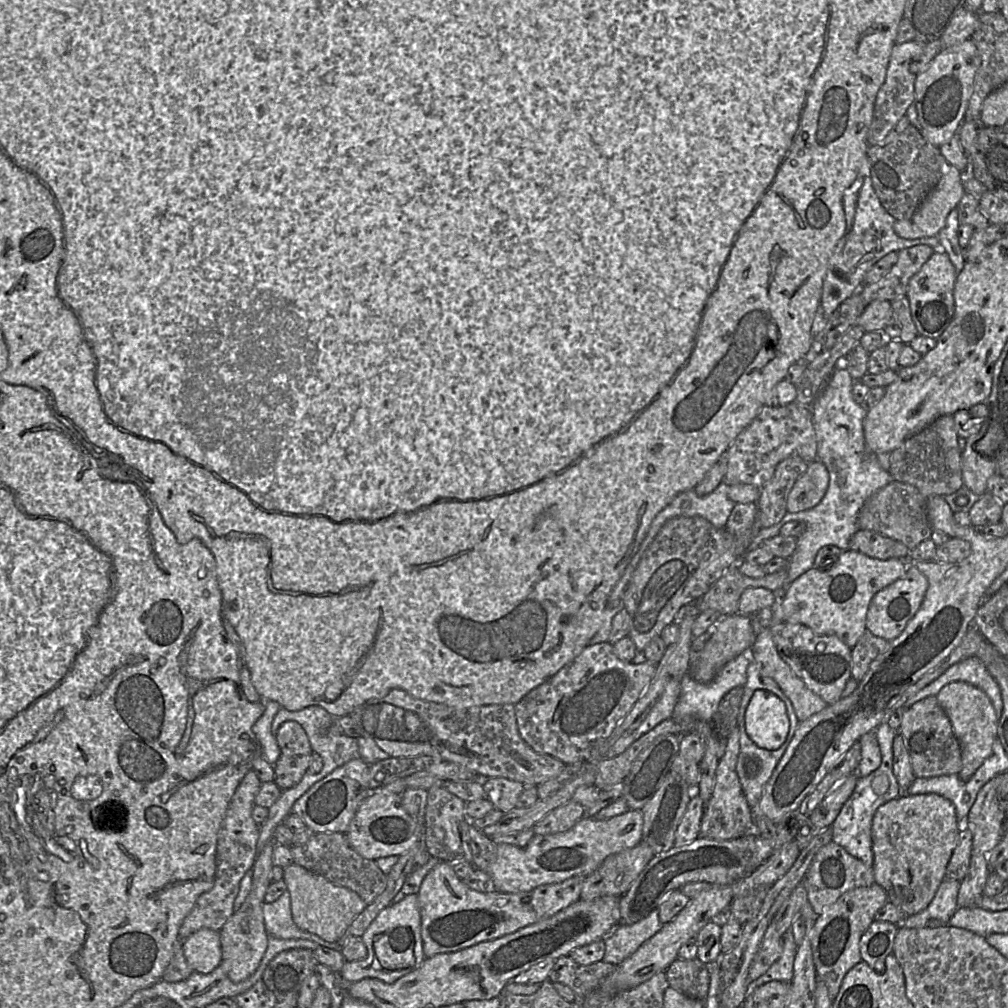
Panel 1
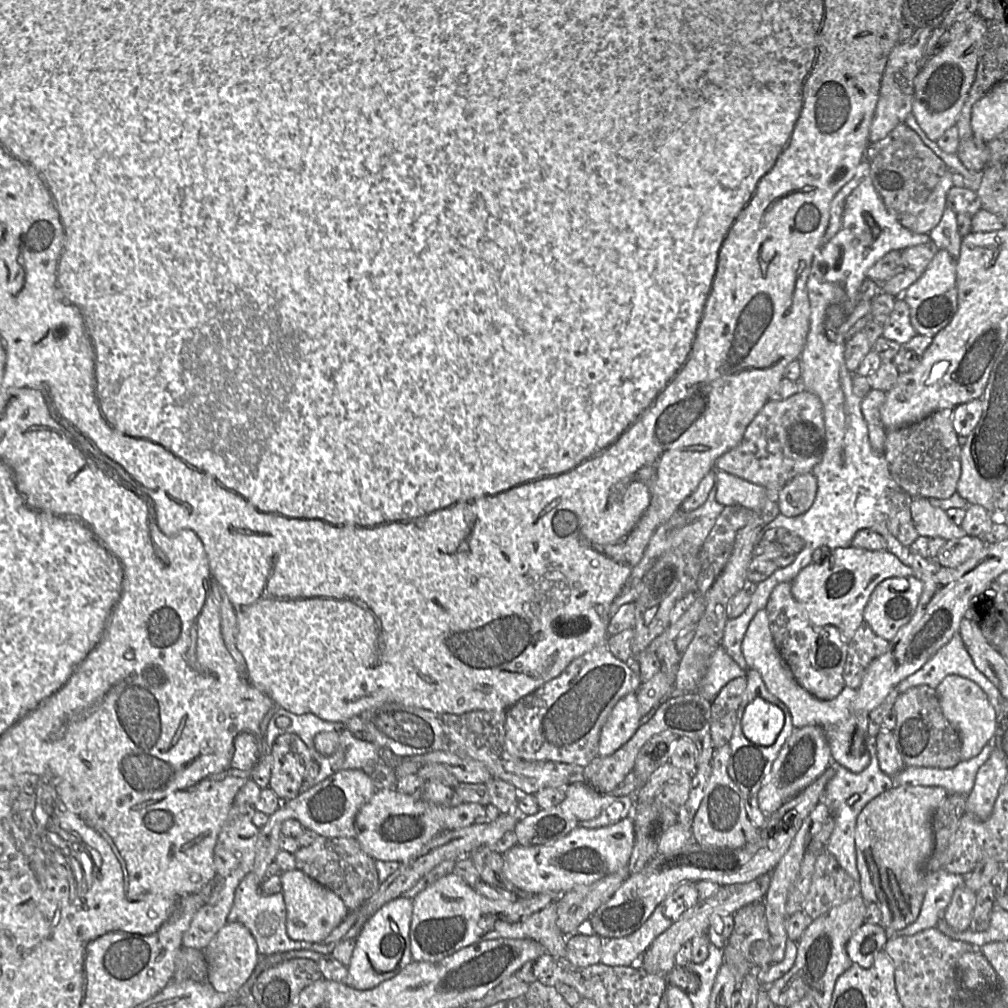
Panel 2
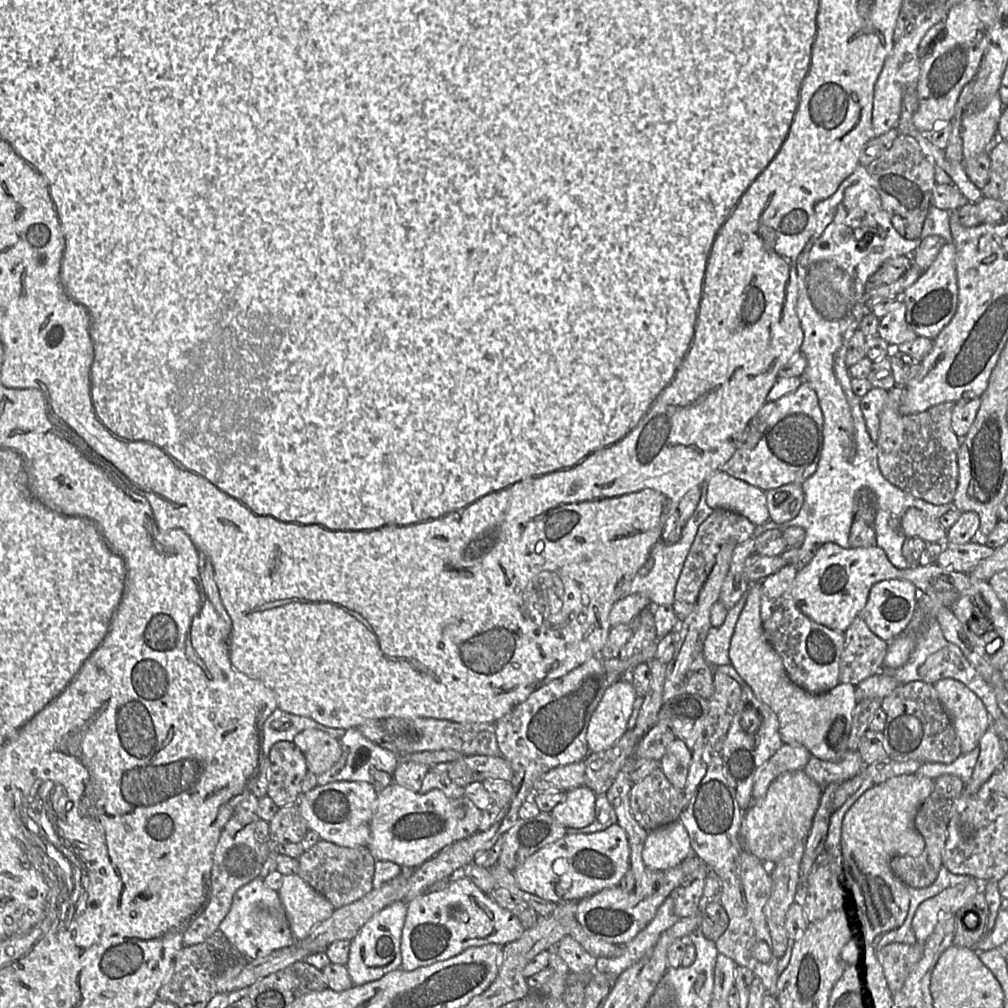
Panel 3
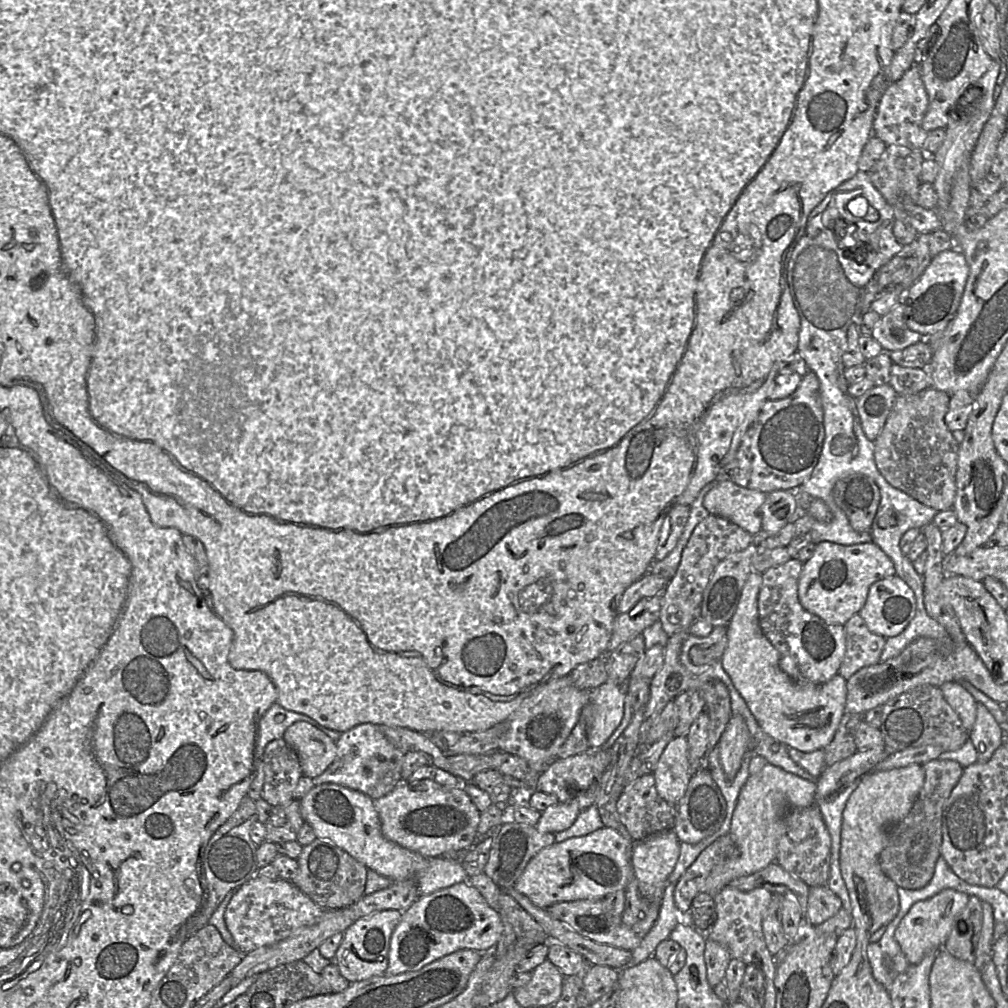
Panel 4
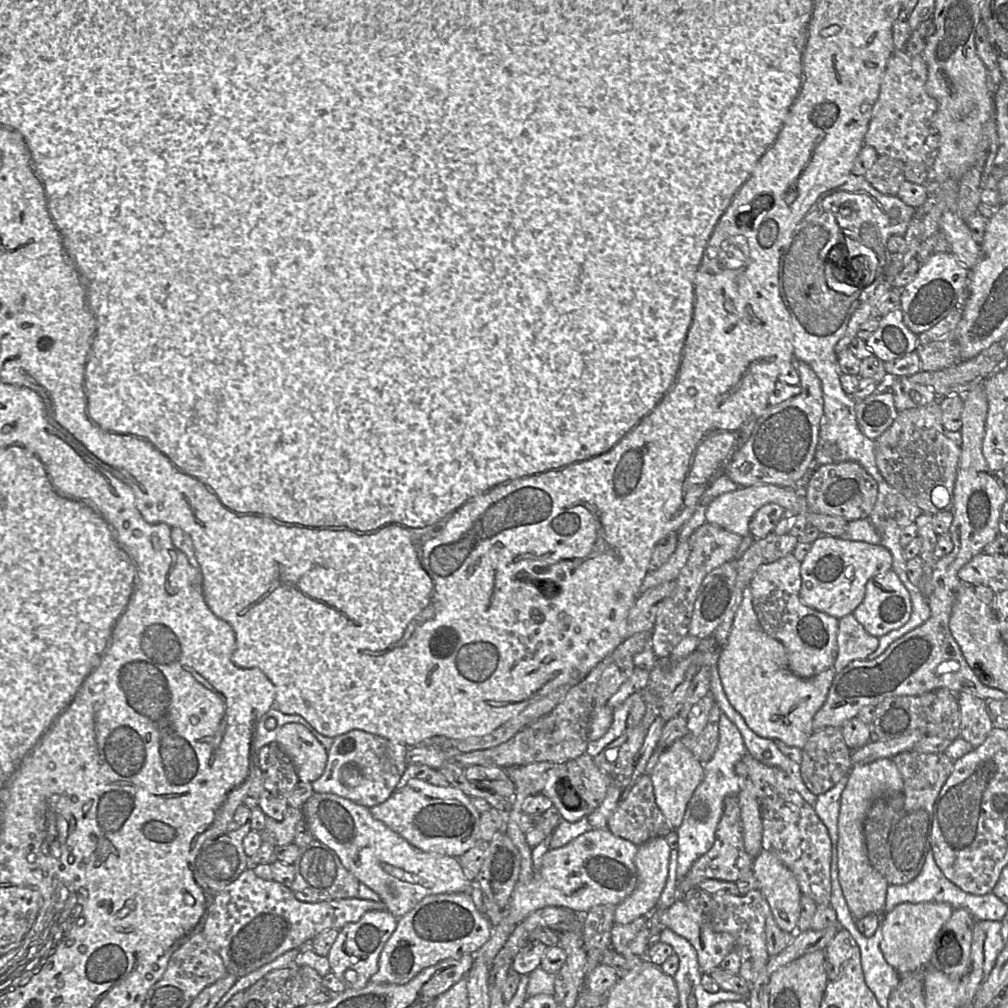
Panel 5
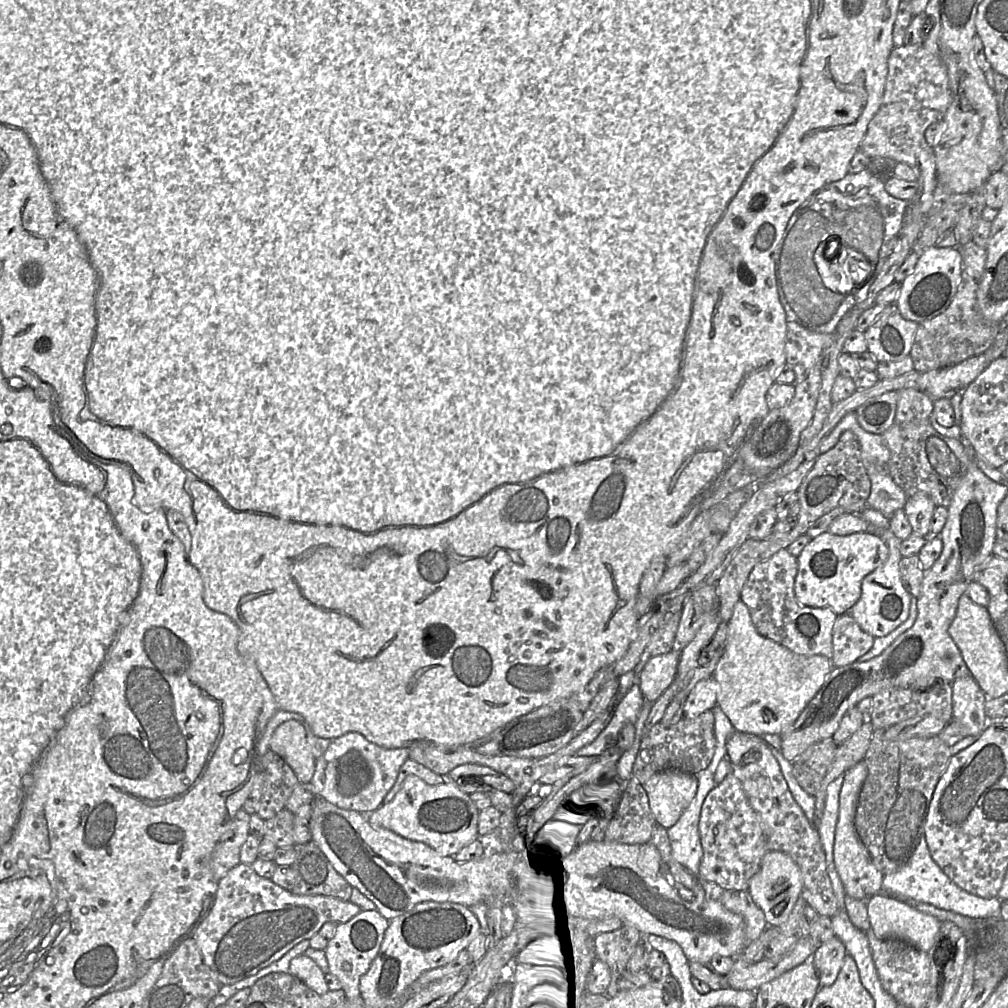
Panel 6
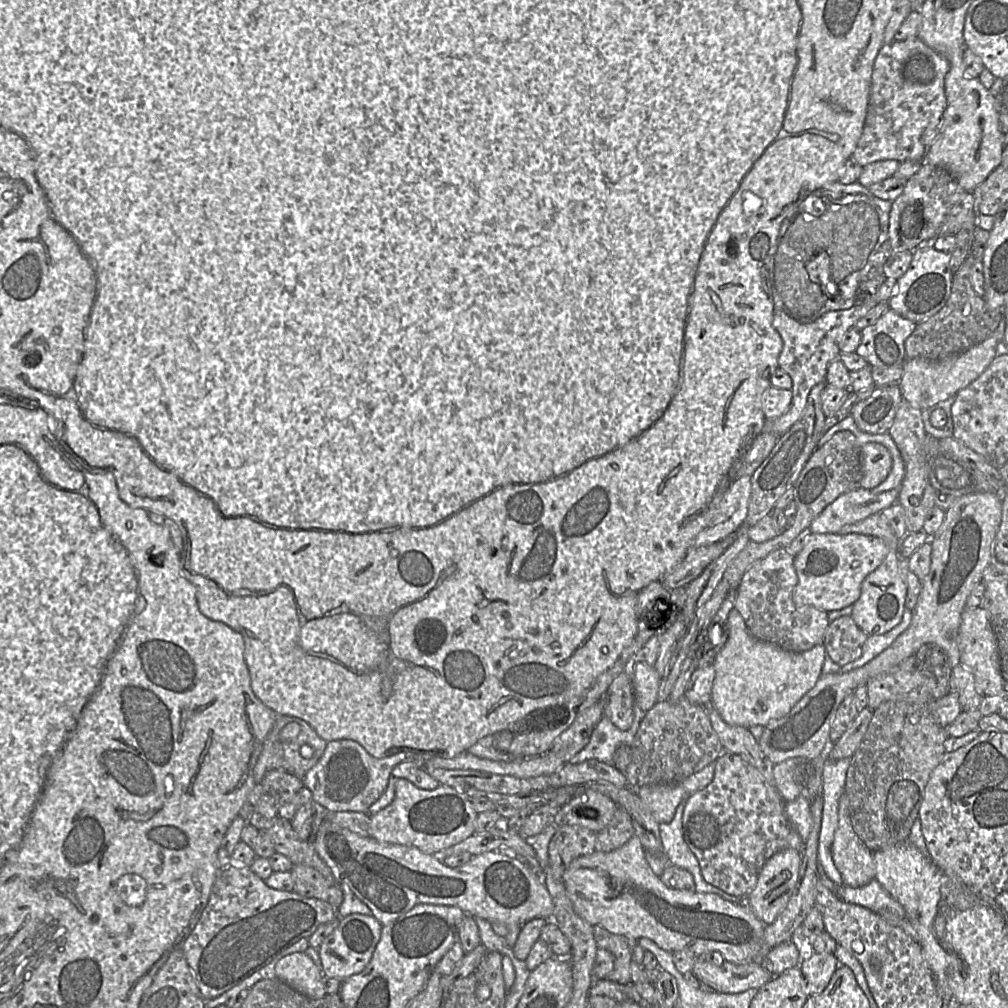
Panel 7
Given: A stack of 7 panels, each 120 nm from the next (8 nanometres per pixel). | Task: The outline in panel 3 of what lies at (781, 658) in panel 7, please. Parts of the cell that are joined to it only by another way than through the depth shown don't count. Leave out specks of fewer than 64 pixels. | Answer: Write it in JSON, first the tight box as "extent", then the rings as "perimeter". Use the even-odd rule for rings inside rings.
{"extent":[729,582,857,762],"perimeter":[[[761,582],[750,583],[745,606],[731,638],[729,648],[731,665],[751,687],[755,696],[775,712],[784,744],[801,745],[815,758],[838,762],[848,751],[853,710],[857,705],[855,686],[840,682],[828,692],[813,694],[794,684],[785,670],[781,657],[765,638],[760,598]]]}

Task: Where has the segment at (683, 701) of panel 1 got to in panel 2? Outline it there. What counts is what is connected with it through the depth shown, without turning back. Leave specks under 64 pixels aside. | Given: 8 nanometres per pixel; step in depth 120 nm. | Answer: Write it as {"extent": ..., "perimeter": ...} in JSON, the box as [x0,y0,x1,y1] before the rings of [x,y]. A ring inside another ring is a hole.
{"extent":[695,645,746,703],"perimeter":[[[719,645],[710,657],[706,673],[695,693],[712,703],[729,681],[746,675],[746,672]]]}

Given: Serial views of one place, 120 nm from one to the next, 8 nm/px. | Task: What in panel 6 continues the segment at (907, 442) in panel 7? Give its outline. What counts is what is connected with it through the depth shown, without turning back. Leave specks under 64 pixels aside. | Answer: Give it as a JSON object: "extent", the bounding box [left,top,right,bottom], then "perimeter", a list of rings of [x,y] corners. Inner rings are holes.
{"extent":[895,388,936,539],"perimeter":[[[917,388],[898,391],[895,423],[929,420],[934,410],[934,400]],[[923,492],[907,498],[903,508],[912,527],[912,534],[927,539],[930,536],[930,525],[936,506],[932,499]]]}

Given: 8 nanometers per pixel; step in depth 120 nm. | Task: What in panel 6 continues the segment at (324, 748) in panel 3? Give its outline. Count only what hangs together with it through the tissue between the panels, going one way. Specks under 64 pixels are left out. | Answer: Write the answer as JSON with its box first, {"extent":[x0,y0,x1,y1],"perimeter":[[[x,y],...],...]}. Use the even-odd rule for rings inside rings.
{"extent":[269,720,316,783],"perimeter":[[[288,720],[274,731],[269,750],[283,758],[292,768],[300,783],[311,781],[316,758],[306,739],[306,731],[297,720]]]}

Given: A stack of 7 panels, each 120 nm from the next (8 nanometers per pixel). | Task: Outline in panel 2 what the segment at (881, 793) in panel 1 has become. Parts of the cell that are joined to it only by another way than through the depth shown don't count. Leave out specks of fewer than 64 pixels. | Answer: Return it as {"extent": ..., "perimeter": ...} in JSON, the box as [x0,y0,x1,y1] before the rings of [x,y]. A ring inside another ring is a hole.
{"extent":[822,733,894,881],"perimeter":[[[870,733],[867,741],[867,749],[870,753],[870,763],[860,773],[853,773],[841,765],[832,764],[835,767],[835,774],[828,781],[822,800],[822,802],[828,806],[830,815],[833,816],[835,823],[834,830],[825,850],[833,855],[839,865],[856,881],[859,881],[860,878],[857,869],[857,855],[855,848],[857,817],[868,802],[881,793],[894,787],[892,777],[885,774],[879,767],[876,752],[876,736],[873,737]],[[853,795],[858,795],[859,799],[854,804],[849,804],[848,800]]]}

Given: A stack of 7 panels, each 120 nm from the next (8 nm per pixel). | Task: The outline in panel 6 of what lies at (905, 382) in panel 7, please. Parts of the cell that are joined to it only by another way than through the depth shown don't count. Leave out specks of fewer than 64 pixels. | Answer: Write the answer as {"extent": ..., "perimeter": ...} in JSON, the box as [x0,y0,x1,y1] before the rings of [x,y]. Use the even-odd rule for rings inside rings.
{"extent":[917,353,990,400],"perimeter":[[[982,353],[952,366],[924,372],[918,380],[917,389],[933,400],[963,391],[990,363]]]}

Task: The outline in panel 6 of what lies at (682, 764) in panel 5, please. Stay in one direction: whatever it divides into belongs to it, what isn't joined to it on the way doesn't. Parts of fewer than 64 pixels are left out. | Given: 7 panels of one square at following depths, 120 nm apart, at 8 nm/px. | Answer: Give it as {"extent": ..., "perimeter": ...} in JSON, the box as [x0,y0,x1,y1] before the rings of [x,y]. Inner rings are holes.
{"extent":[642,769,698,829],"perimeter":[[[666,769],[655,773],[642,785],[657,824],[668,829],[679,820],[694,798],[698,779],[691,773]]]}

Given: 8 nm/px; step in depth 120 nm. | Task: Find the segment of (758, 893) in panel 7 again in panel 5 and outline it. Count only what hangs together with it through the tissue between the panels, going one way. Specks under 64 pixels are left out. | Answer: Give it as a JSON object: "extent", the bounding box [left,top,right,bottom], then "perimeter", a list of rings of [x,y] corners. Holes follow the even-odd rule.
{"extent":[752,849,802,934],"perimeter":[[[762,849],[754,858],[752,873],[779,928],[795,934],[802,893],[794,874],[775,854],[766,849]]]}

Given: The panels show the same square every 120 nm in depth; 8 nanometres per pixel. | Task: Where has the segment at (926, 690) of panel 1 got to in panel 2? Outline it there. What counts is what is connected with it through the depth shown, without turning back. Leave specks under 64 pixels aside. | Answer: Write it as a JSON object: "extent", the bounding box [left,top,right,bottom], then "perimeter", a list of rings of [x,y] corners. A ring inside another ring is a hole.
{"extent":[894,632,1002,717],"perimeter":[[[958,632],[917,672],[899,682],[894,689],[898,691],[898,695],[919,685],[936,689],[949,675],[957,675],[976,683],[987,695],[996,717],[1000,714],[1002,695],[996,686],[976,668]]]}

